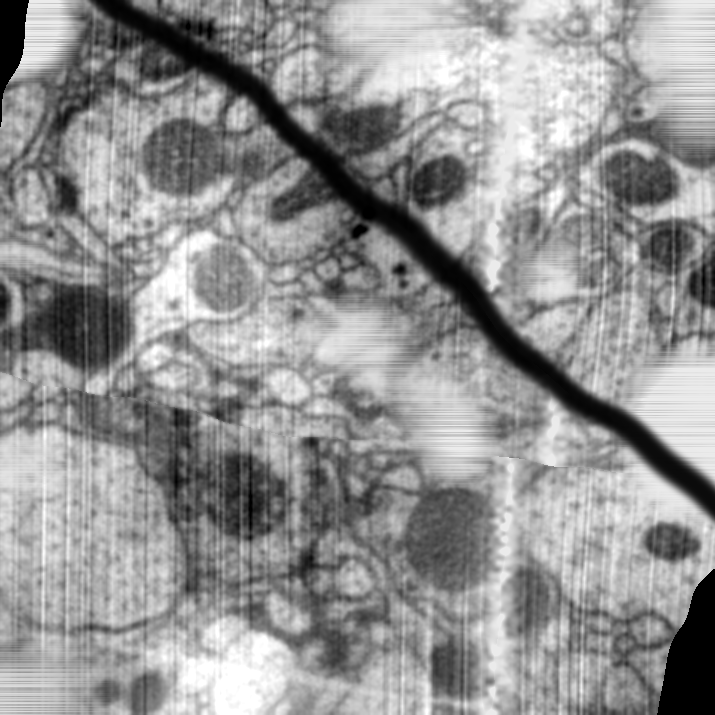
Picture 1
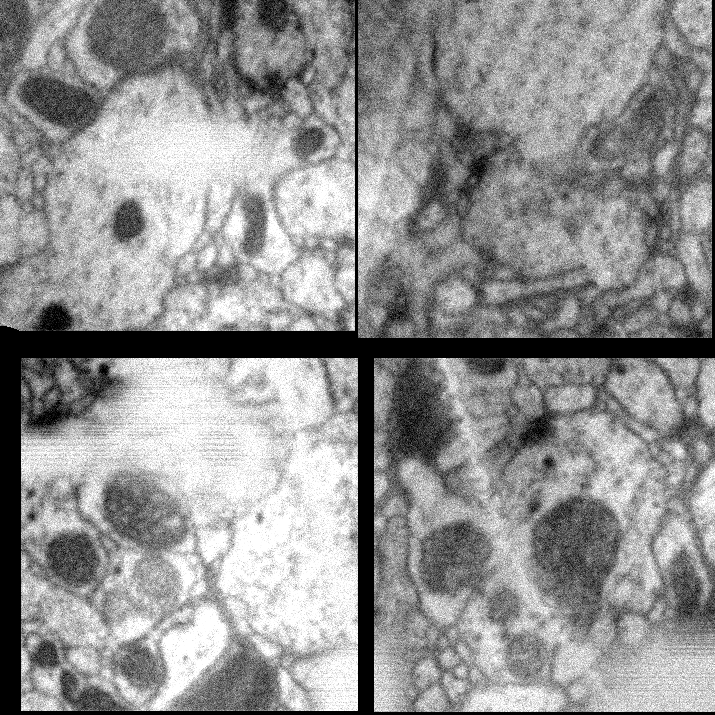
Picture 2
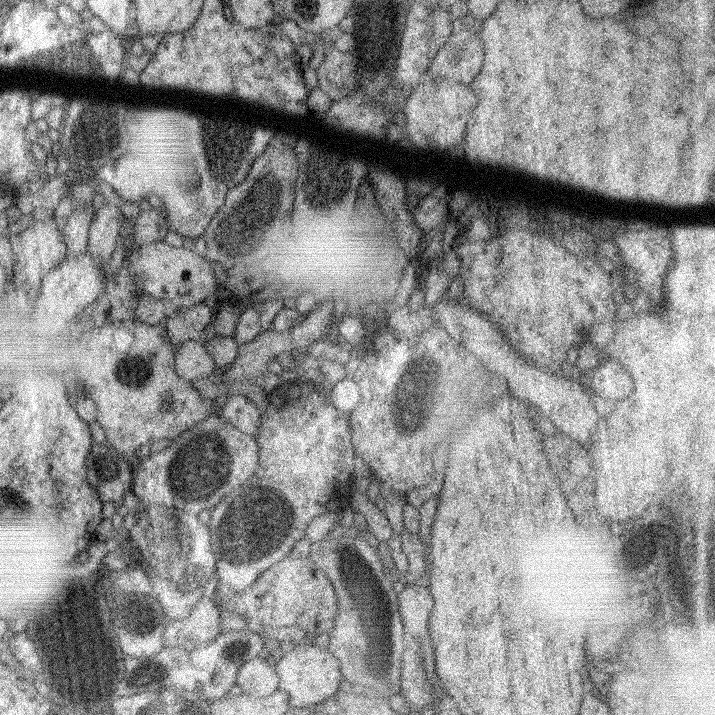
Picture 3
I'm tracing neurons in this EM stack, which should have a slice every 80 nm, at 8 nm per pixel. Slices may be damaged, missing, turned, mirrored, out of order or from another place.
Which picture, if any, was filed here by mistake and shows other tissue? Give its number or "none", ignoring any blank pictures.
none

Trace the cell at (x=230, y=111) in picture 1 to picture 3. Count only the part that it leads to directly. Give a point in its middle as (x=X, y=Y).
(x=132, y=178)

